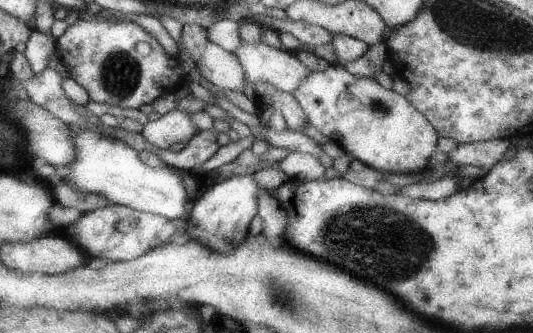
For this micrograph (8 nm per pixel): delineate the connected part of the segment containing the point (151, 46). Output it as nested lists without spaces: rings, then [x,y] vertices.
[[[82,16],[55,39],[55,53],[66,64],[71,79],[86,91],[88,100],[108,106],[138,109],[142,104],[150,105],[162,94],[176,92],[189,82],[177,58],[171,59],[154,37],[130,21],[91,20]]]

